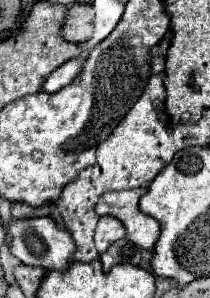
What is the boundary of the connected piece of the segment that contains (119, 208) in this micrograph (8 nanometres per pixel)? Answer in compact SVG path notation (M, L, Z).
M133 188L133 190L119 190L119 192L105 192L97 204L97 214L109 214L119 218L127 228L127 238L143 248L153 250L161 226L155 218L143 214L139 210L139 198L145 194L145 188Z

